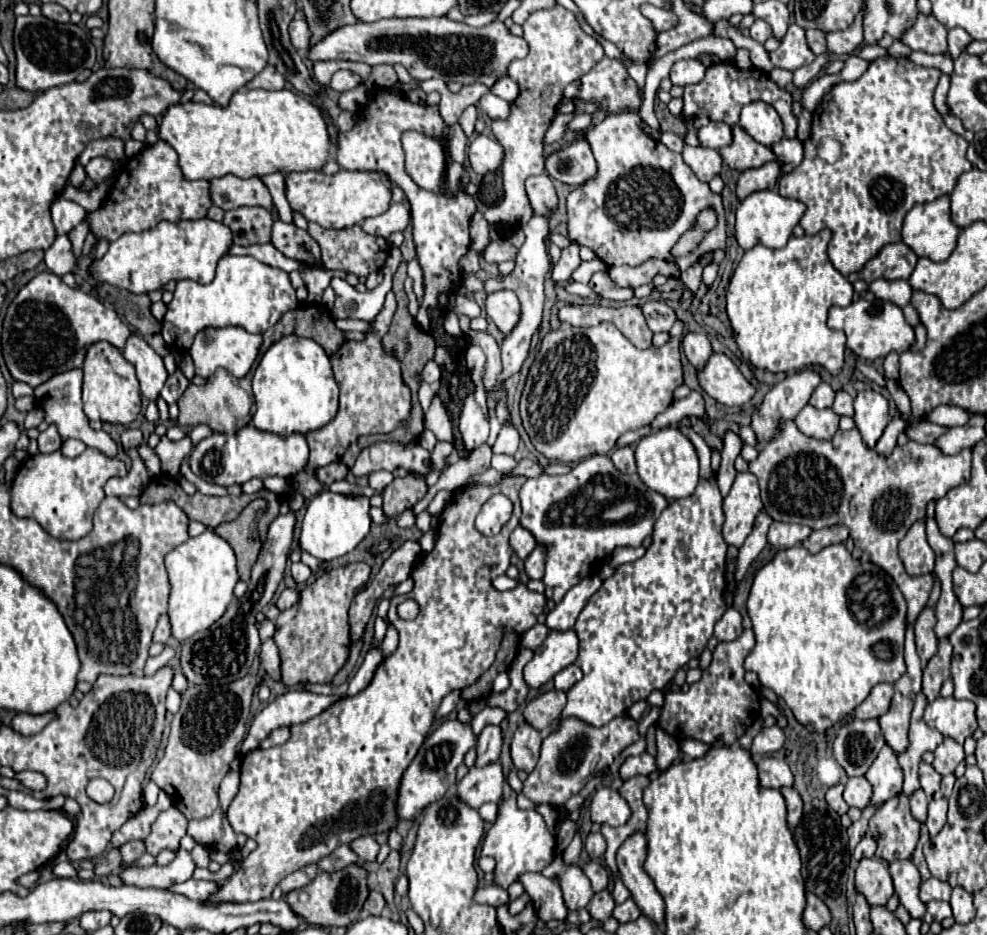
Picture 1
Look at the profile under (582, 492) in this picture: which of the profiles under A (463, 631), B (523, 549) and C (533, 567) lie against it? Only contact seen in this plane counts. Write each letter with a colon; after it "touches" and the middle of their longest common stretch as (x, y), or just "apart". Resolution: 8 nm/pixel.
A: touches (520, 501)
B: touches (530, 533)
C: touches (544, 559)

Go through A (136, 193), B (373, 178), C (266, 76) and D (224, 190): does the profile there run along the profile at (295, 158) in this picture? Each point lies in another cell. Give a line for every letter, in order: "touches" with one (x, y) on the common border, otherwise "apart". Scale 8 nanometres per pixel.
A: touches (179, 164)
B: touches (303, 171)
C: touches (264, 89)
D: touches (234, 175)

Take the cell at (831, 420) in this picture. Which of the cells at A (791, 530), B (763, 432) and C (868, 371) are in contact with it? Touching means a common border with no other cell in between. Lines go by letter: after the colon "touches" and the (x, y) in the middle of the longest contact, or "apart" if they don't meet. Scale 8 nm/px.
A: apart
B: touches (799, 411)
C: apart

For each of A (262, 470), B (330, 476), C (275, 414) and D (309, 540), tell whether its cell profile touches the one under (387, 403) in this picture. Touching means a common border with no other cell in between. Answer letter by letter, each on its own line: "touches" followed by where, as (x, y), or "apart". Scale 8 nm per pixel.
A: touches (308, 457)
B: touches (322, 467)
C: touches (338, 398)
D: touches (317, 494)

